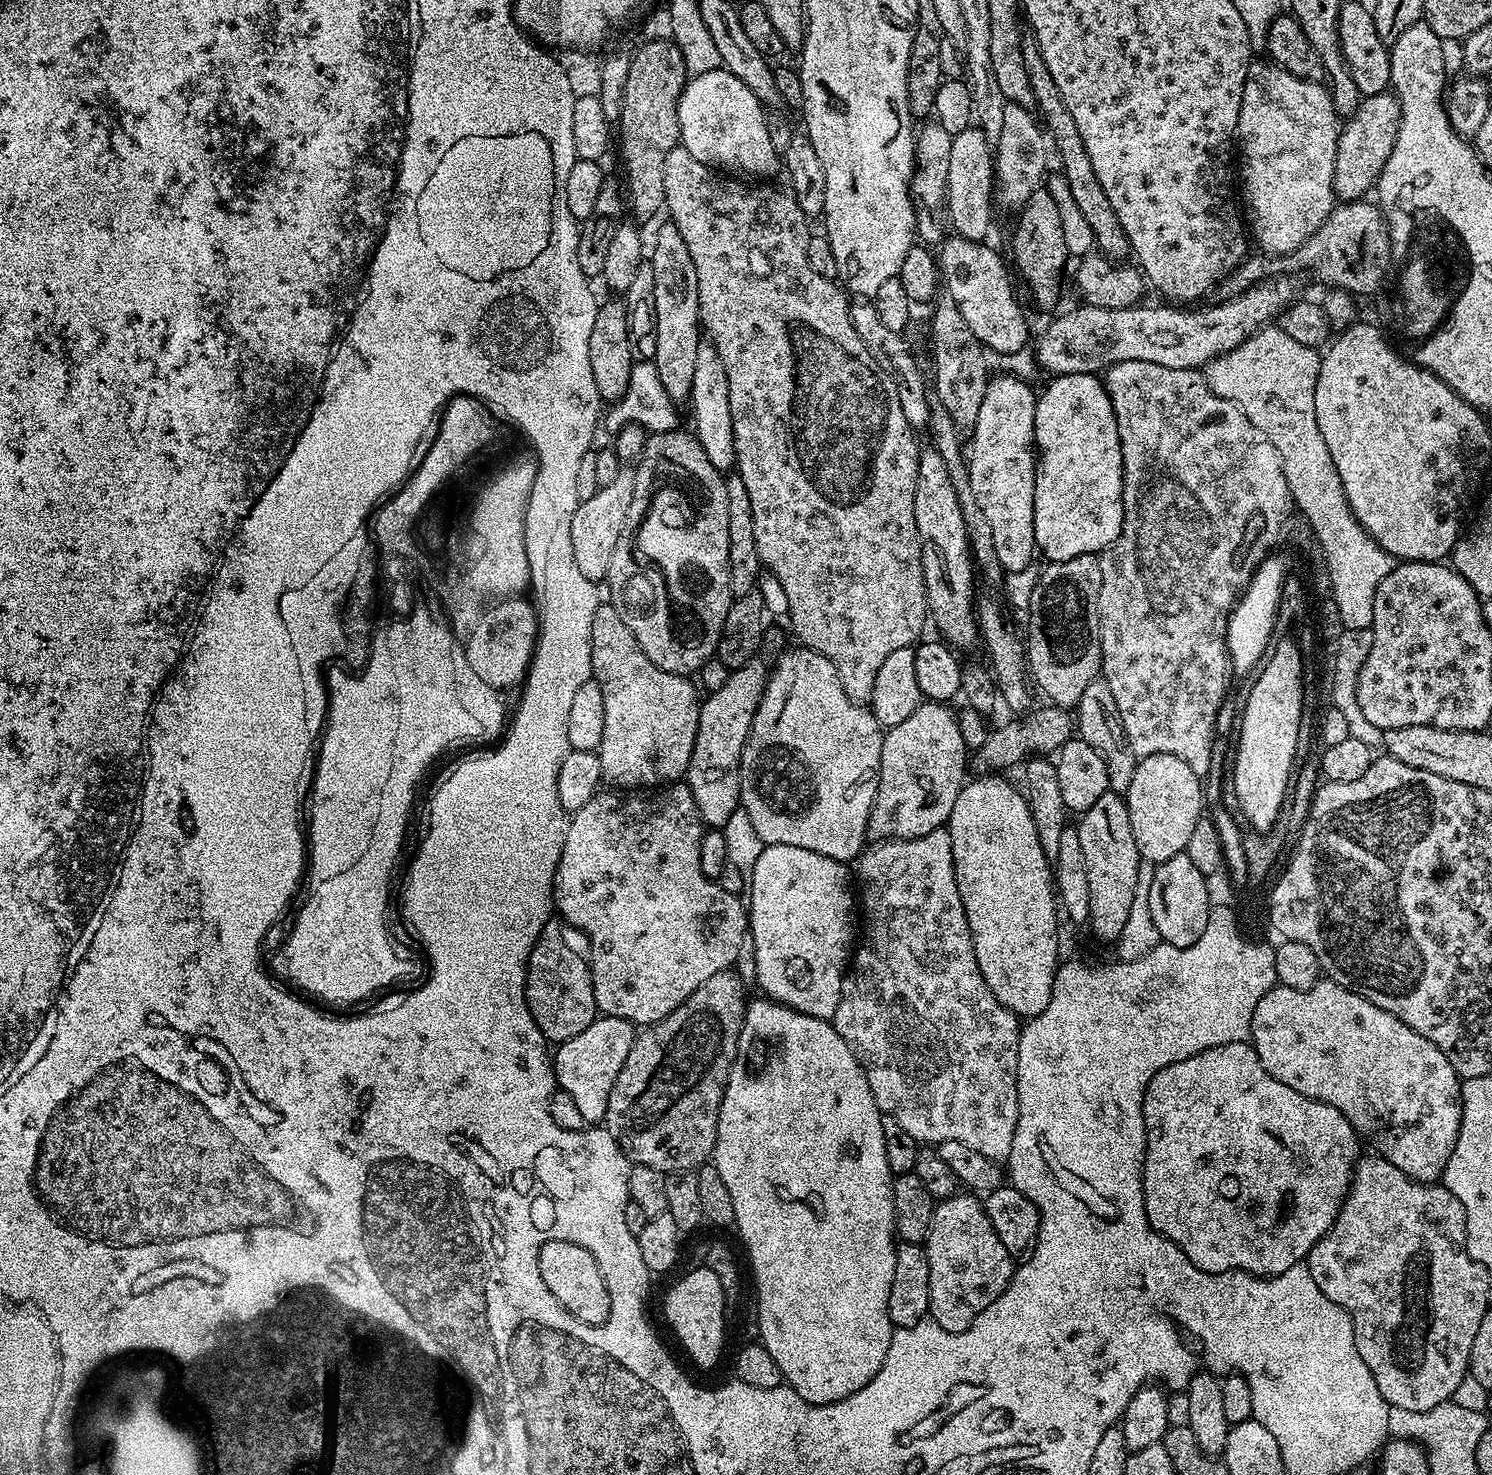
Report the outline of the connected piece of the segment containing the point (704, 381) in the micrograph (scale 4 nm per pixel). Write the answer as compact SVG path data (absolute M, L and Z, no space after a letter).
M707 338L701 339L698 346L694 361L694 378L690 381L690 394L686 404L687 407L692 407L691 431L702 450L706 450L710 466L714 466L722 474L731 473L736 463L736 447L734 418L730 418L730 382L726 382L726 368L722 366L722 358L718 358L718 350Z

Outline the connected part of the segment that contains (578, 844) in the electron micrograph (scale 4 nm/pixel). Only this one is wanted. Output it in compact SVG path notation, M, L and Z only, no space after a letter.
M673 782L667 786L656 786L651 790L601 790L597 792L582 810L571 813L566 830L566 838L562 846L562 858L558 862L556 877L552 883L552 898L554 908L562 917L565 925L577 928L588 935L586 952L590 957L592 970L592 985L594 986L594 1002L597 1009L605 1016L631 1020L633 1025L647 1026L665 1020L671 1012L678 1010L706 978L713 974L729 971L732 964L740 956L740 951L745 951L746 941L750 936L748 927L748 910L741 897L722 890L719 882L706 878L702 874L702 865L698 862L698 846L706 831L700 819L700 811L692 797L690 786L686 782Z

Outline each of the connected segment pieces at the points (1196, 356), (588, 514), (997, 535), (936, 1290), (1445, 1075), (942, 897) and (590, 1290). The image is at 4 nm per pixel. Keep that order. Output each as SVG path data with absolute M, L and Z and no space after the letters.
M1284 274L1262 280L1254 287L1240 292L1237 296L1227 297L1222 303L1200 310L1182 310L1180 306L1132 305L1126 308L1094 307L1092 304L1080 304L1054 319L1034 344L1037 365L1052 372L1054 376L1066 374L1090 373L1107 369L1120 361L1151 362L1154 365L1167 366L1171 369L1199 369L1222 353L1228 353L1234 346L1240 345L1246 338L1260 328L1271 325L1280 313L1293 303L1297 295L1296 288Z
M623 465L609 485L597 488L594 497L580 502L570 522L570 544L572 560L577 563L580 576L589 583L601 583L608 574L610 554L617 545L626 511L634 494L636 469L633 465Z
M1011 374L993 375L988 389L982 398L982 410L978 410L978 422L973 426L970 439L972 449L968 448L966 459L970 474L970 490L978 498L978 507L990 526L994 538L994 551L1005 573L1020 572L1032 564L1032 555L1037 555L1034 538L1034 486L1036 485L1036 456L1034 455L1034 410L1037 393L1032 392L1031 383Z
M957 1194L939 1201L922 1247L930 1262L930 1319L947 1332L966 1331L1012 1280L1013 1253L1002 1246L979 1195Z
M1321 978L1310 990L1277 986L1268 991L1262 1002L1254 1006L1250 1043L1262 1066L1278 1082L1290 1086L1290 1090L1298 1090L1306 1098L1334 1106L1354 1126L1356 1135L1367 1143L1369 1140L1376 1147L1373 1149L1398 1166L1402 1174L1417 1184L1430 1184L1443 1177L1462 1126L1462 1080L1446 1054L1434 1042L1406 1026L1406 1022L1382 1010L1382 1006L1374 1006L1362 994Z
M942 827L930 830L930 834L922 834L922 838L869 843L858 857L859 864L858 904L862 909L862 931L842 982L842 998L838 998L838 1010L834 1010L830 1023L836 1027L838 1034L842 1034L846 1046L850 1046L863 1066L866 1082L870 1082L870 1094L874 1094L874 1102L880 1107L881 1113L894 1117L902 1130L912 1132L916 1128L933 1128L937 1141L962 1142L978 1150L978 1154L986 1154L986 1158L997 1162L1007 1161L1014 1146L1014 1130L1018 1126L1018 1042L1022 1020L1006 1006L1002 1006L998 998L994 998L990 986L986 986L986 978L982 978L982 970L978 970L972 931L966 922L966 910L962 906L954 874L954 854L950 850L948 829Z
M546 1242L540 1247L538 1270L542 1270L542 1282L546 1282L546 1290L550 1290L550 1294L554 1294L561 1306L574 1314L574 1318L591 1325L607 1322L612 1309L610 1290L606 1290L602 1270L590 1250L574 1242Z

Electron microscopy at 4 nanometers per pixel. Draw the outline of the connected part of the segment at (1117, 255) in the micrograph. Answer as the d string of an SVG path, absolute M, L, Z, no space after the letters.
M1035 36L1023 37L1020 49L1024 55L1026 74L1030 78L1030 90L1035 111L1042 121L1042 128L1054 149L1054 156L1060 159L1059 171L1070 184L1070 194L1074 194L1074 202L1078 202L1078 210L1082 210L1090 230L1094 230L1095 247L1101 256L1113 262L1124 262L1129 259L1132 247L1126 238L1126 230L1118 222L1118 214L1114 214L1114 206L1110 206L1110 198L1106 198L1106 190L1102 190L1102 182L1098 182L1098 174L1094 174L1094 166L1090 163L1090 154L1086 154L1086 142L1082 142L1082 134L1078 134L1078 126L1070 110L1066 110L1066 102L1062 102L1062 94L1058 94L1058 85L1050 70L1046 70L1046 62L1036 44Z

